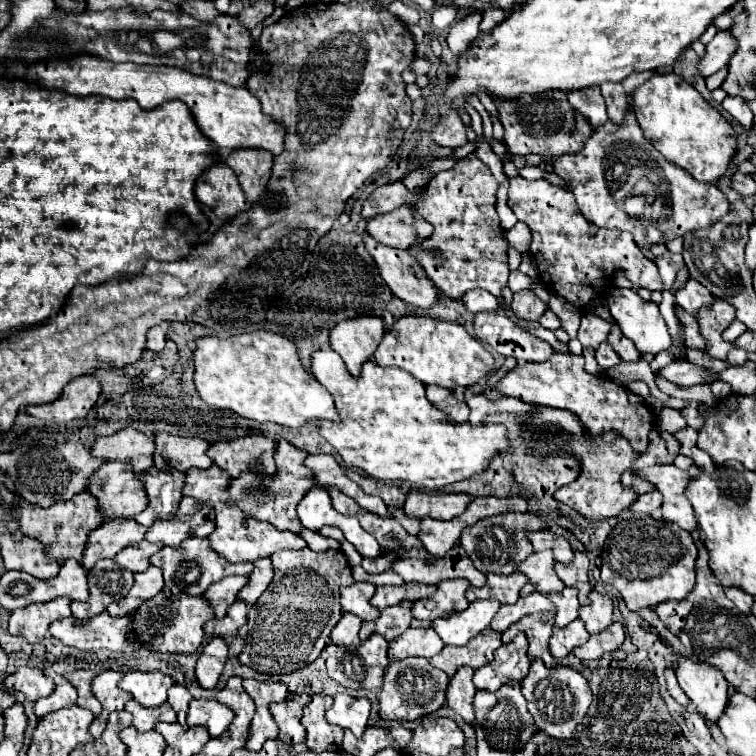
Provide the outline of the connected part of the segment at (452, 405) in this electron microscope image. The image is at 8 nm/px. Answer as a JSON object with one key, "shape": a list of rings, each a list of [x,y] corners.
{"shape":[[[449,397],[447,401],[443,401],[443,407],[441,407],[441,409],[447,411],[447,413],[451,415],[451,419],[457,421],[457,423],[469,419],[469,407],[467,407],[465,401],[457,401],[457,399]]]}

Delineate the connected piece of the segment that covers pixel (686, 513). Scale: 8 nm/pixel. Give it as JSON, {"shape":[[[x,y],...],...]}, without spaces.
{"shape":[[[655,465],[651,469],[641,469],[639,477],[655,483],[655,487],[663,493],[663,519],[677,523],[681,529],[689,533],[697,531],[697,521],[693,517],[691,503],[685,497],[687,481],[695,477],[695,471],[681,471],[675,465]]]}

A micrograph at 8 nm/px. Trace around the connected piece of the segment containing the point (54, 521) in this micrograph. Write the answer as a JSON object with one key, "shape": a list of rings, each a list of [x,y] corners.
{"shape":[[[1,487],[1,501],[3,501],[3,507],[13,511],[13,517],[19,521],[19,527],[23,529],[23,533],[39,539],[47,547],[49,557],[53,557],[53,559],[77,559],[77,561],[81,561],[83,549],[87,547],[89,533],[93,529],[97,529],[101,523],[105,523],[103,515],[99,513],[99,505],[97,505],[95,497],[91,497],[91,493],[87,493],[87,491],[77,493],[69,501],[63,501],[63,503],[53,505],[49,509],[43,509],[39,505],[23,501],[21,497],[9,493],[5,487]]]}

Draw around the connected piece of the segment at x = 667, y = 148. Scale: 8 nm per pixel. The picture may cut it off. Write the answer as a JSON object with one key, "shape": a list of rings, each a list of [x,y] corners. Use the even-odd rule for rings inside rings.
{"shape":[[[675,73],[653,75],[633,93],[633,111],[645,137],[671,163],[677,163],[697,181],[717,183],[729,169],[731,159],[739,151],[733,127],[723,115],[707,103],[695,87]]]}

